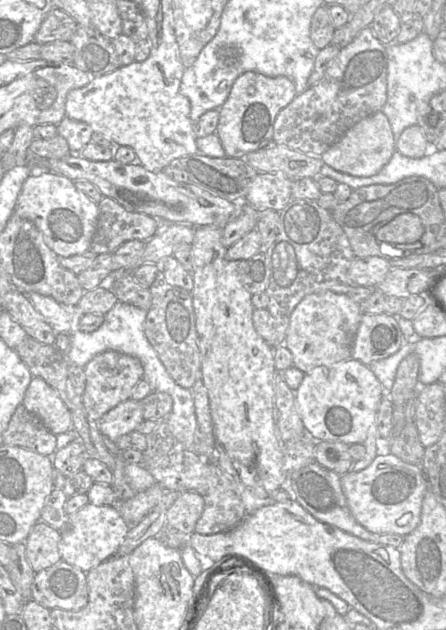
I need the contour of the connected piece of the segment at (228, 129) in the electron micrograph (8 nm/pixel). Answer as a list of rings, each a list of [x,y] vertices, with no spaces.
[[[254,71],[240,75],[234,82],[227,100],[219,108],[216,134],[227,157],[245,158],[250,152],[274,144],[272,137],[275,119],[296,95],[295,85],[288,77],[268,77]]]

